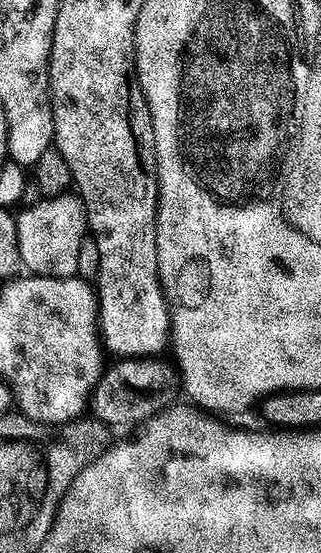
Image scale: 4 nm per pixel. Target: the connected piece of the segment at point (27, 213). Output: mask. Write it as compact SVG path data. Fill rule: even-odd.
M62 182L53 192L39 195L33 204L18 211L17 219L20 260L30 273L46 278L62 278L74 271L81 244L91 237L91 221L85 208L85 196L81 196L81 188L76 182Z

